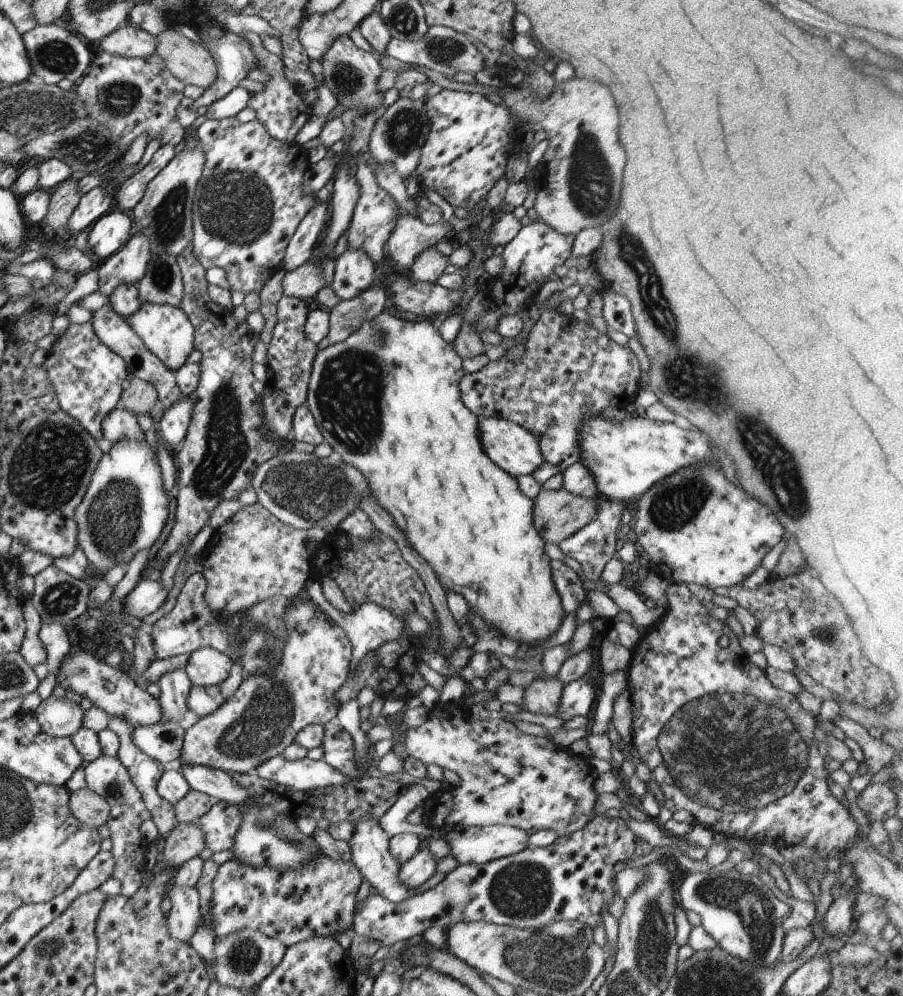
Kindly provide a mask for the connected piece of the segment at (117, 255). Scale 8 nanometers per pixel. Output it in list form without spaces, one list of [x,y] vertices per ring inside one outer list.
[[[131,232],[123,246],[96,269],[98,289],[107,300],[119,285],[136,285],[144,277],[151,252],[145,235]]]

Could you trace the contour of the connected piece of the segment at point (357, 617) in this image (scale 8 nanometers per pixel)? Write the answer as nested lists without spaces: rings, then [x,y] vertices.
[[[308,578],[308,580],[305,581],[304,589],[311,602],[327,615],[329,620],[339,625],[341,630],[345,633],[345,636],[348,638],[352,654],[350,656],[349,675],[357,666],[359,660],[361,660],[367,652],[379,648],[379,646],[388,640],[395,640],[401,634],[403,628],[402,622],[388,610],[381,608],[375,603],[370,603],[369,601],[361,603],[360,607],[355,608],[355,612],[351,612],[351,614],[343,614],[343,612],[337,612],[337,608],[333,608],[329,600],[326,598],[326,591],[324,590],[323,585],[318,581]]]

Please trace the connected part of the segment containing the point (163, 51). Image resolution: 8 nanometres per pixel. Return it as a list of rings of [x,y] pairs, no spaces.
[[[177,27],[164,28],[155,38],[155,52],[183,84],[205,90],[216,79],[216,64],[209,51],[181,35]]]

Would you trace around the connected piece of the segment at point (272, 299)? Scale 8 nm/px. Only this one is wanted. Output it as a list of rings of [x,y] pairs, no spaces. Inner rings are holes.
[[[277,268],[268,279],[263,281],[263,285],[258,292],[260,298],[258,310],[265,321],[264,327],[259,333],[259,340],[266,344],[266,346],[270,341],[272,330],[277,322],[276,304],[283,295],[280,282],[284,271],[283,268]]]

